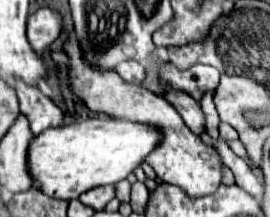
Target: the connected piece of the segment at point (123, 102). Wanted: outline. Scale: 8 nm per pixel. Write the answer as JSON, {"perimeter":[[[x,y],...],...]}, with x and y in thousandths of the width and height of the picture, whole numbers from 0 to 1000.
{"perimeter":[[[267,184],[237,194],[237,240],[252,258],[252,359],[259,359],[259,415],[326,488],[341,516],[385,516],[393,535],[422,553],[489,553],[489,562],[533,562],[533,571],[578,571],[593,590],[593,682],[570,682],[548,710],[548,756],[570,774],[578,811],[600,839],[667,857],[689,876],[696,903],[763,903],[785,894],[807,848],[822,839],[815,793],[815,710],[756,664],[741,627],[726,627],[667,544],[667,525],[644,507],[630,470],[615,470],[600,442],[541,415],[533,396],[474,387],[459,378],[437,332],[400,323],[370,332],[370,313],[341,313],[341,295],[311,295],[311,258],[296,258],[296,212]]]}

